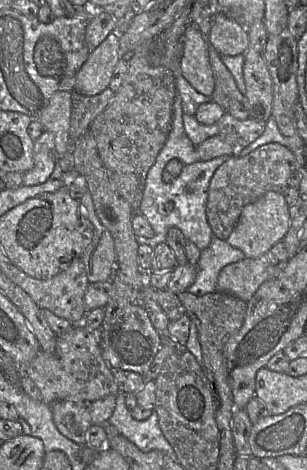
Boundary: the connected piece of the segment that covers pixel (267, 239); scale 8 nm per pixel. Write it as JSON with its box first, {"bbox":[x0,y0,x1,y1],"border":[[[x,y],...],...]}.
{"bbox":[226,191,290,258],"border":[[[268,191],[242,210],[240,217],[226,240],[241,250],[247,258],[258,258],[279,241],[283,241],[290,225],[289,206],[283,194]]]}

